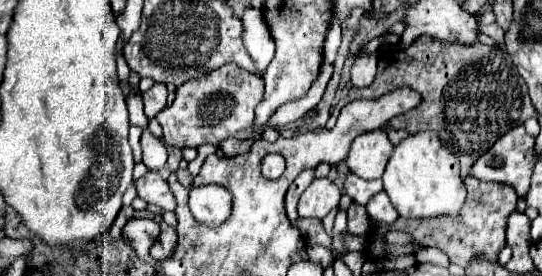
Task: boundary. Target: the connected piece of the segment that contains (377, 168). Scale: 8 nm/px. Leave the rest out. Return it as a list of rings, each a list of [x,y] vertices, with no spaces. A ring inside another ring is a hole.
[[[376,129],[362,133],[354,139],[350,153],[346,157],[346,165],[350,173],[356,173],[362,179],[378,179],[390,159],[392,143],[388,141],[386,131]]]

